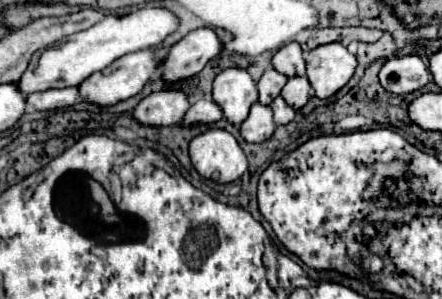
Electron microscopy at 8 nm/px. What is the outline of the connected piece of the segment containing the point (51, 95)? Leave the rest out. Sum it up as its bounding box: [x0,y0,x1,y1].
[27,87,79,111]

